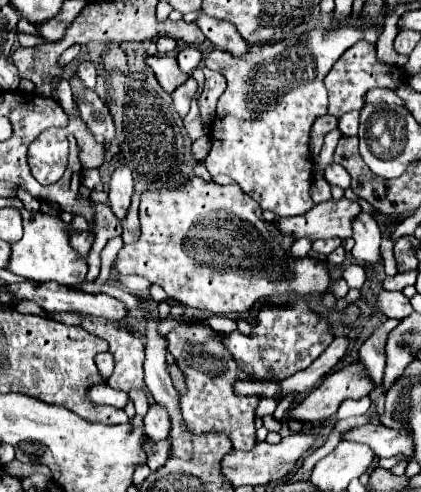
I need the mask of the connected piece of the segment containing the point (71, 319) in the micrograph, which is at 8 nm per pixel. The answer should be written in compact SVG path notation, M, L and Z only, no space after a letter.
M49 313L51 319L61 321L65 325L81 325L81 327L89 327L91 333L105 337L109 343L109 353L115 357L115 371L109 379L109 387L113 389L121 389L121 391L131 391L133 387L137 389L145 389L145 381L143 381L143 359L145 359L145 347L141 343L139 337L117 329L119 325L115 321L107 321L107 319L99 319L99 317L81 317L79 313Z

